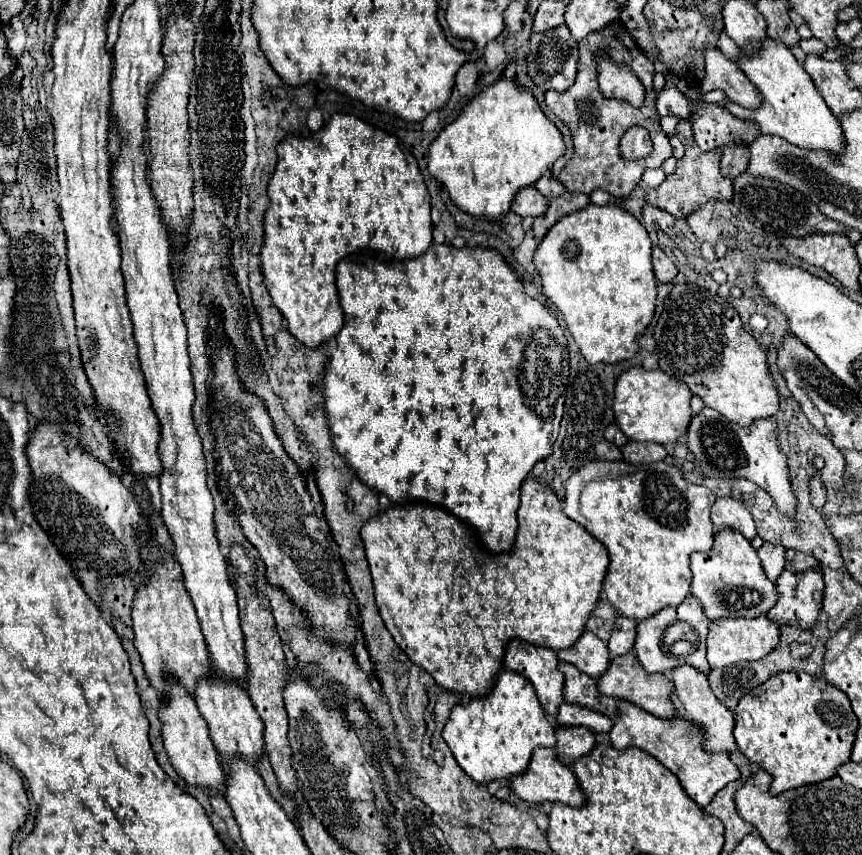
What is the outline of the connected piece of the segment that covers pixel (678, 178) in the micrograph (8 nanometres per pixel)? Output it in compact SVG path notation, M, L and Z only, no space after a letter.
M679 121L675 135L685 145L685 155L677 161L675 175L669 175L657 189L646 190L647 203L651 203L653 207L663 209L663 211L671 213L673 217L681 219L681 217L687 217L687 215L695 213L697 209L701 209L705 203L709 203L713 199L731 201L733 187L731 187L731 179L721 175L721 153L703 153L695 145L693 129L691 129L691 125L687 125L687 121Z

